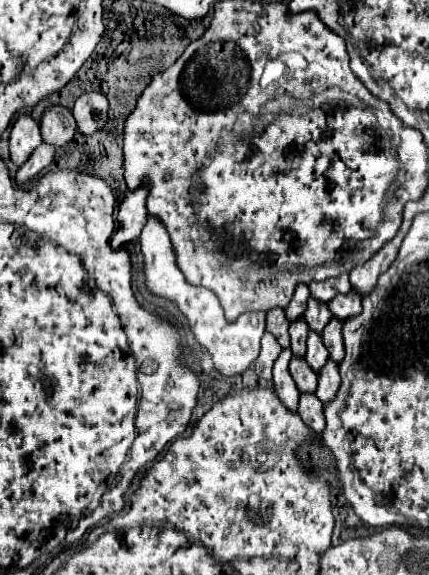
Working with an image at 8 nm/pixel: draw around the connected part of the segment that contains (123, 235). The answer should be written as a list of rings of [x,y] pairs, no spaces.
[[[145,189],[127,191],[117,213],[117,231],[113,235],[113,245],[111,245],[113,249],[127,247],[141,235],[141,227],[145,227],[147,223],[145,199],[147,199]]]

